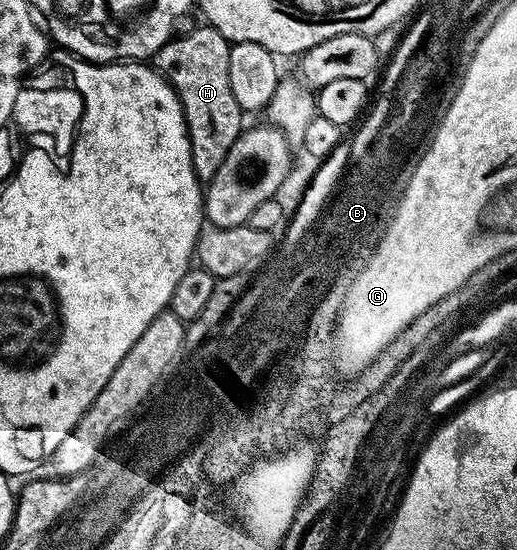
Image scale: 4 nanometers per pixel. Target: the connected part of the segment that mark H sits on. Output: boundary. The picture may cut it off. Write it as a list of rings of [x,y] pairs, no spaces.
[[[201,25],[187,34],[179,33],[163,44],[155,52],[152,65],[180,100],[186,117],[186,131],[190,137],[192,168],[199,182],[208,184],[212,176],[220,172],[224,156],[228,156],[232,144],[236,144],[238,135],[242,133],[244,112],[240,104],[236,104],[232,84],[228,81],[228,56],[232,43],[220,36],[214,26]]]

